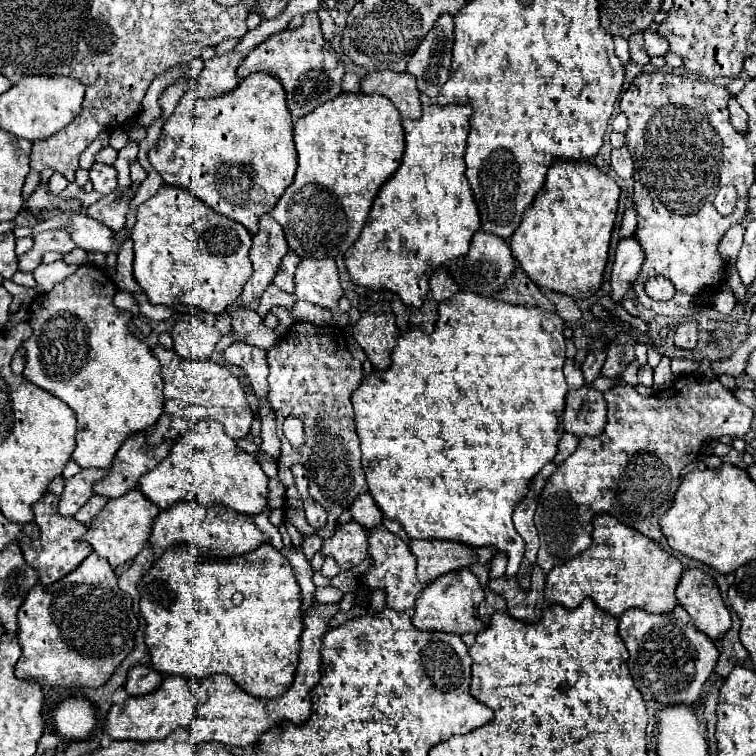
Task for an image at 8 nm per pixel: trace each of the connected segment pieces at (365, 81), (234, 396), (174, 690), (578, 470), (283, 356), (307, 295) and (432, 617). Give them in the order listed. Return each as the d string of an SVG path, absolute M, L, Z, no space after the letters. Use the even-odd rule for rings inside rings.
M368 72L362 78L362 92L366 94L382 94L394 102L394 106L400 110L402 118L414 118L420 116L420 92L416 88L414 76L408 72Z
M164 346L154 348L156 358L162 366L162 380L164 380L164 412L158 418L158 422L146 430L148 444L160 444L164 438L178 438L184 434L196 420L200 418L212 418L224 424L226 434L234 440L240 440L248 434L254 416L252 408L246 404L244 388L236 376L232 376L226 368L220 364L214 364L210 360L192 360L178 356L174 350L168 350Z
M166 676L158 690L146 696L130 696L122 706L112 704L106 722L106 734L112 740L162 740L172 730L180 726L188 726L194 720L198 700L192 692L188 678L182 676Z
M690 376L690 384L682 384L680 390L676 390L676 392L666 392L666 394L654 394L654 396L648 396L648 398L640 396L640 394L634 390L634 386L630 386L630 384L620 384L620 386L614 386L614 388L610 388L610 390L606 390L606 392L604 392L604 398L606 398L606 404L608 404L608 422L606 422L604 434L602 434L600 438L584 438L584 440L580 442L580 446L578 446L562 464L558 464L556 472L550 476L550 480L548 480L546 486L544 486L542 496L538 498L538 510L536 510L536 528L538 528L538 536L540 536L538 564L542 566L544 572L550 572L554 566L564 564L564 562L570 560L574 554L584 552L584 550L592 544L592 518L594 518L596 514L600 514L600 512L608 512L608 514L616 516L616 518L622 520L624 524L636 528L636 530L642 532L644 536L648 536L648 538L652 538L652 540L658 542L658 540L662 538L662 530L660 530L658 520L660 520L660 516L670 508L670 504L672 504L672 500L674 500L674 494L676 494L678 484L680 484L682 468L684 468L686 464L692 464L692 462L698 460L704 442L718 440L720 436L730 436L730 438L742 436L742 438L744 438L746 432L748 432L750 426L752 426L752 420L754 420L754 412L752 412L748 406L744 406L738 398L734 398L734 394L732 394L728 388L724 388L718 378L716 378L716 380L704 380L704 378L700 378L700 376Z
M298 320L292 328L290 334L284 336L282 340L278 340L274 344L274 348L268 350L266 354L268 360L268 394L266 394L266 402L268 406L274 410L276 414L276 430L278 430L278 438L282 442L282 454L278 458L278 478L280 482L286 486L286 520L292 522L296 526L296 530L300 534L318 534L324 540L330 538L334 534L336 528L336 520L338 516L354 502L356 496L360 496L362 492L368 492L368 482L360 464L360 444L358 444L358 436L356 436L356 428L354 428L354 412L350 406L350 394L354 392L354 388L360 384L362 380L362 362L356 360L348 346L346 346L346 338L344 332L336 326L316 326L308 320ZM288 416L300 418L304 422L304 434L306 434L306 442L300 450L296 450L282 432L282 424ZM300 462L306 466L308 476L310 476L310 494L316 502L320 502L326 512L328 512L328 524L324 528L312 528L308 524L308 520L304 518L304 510L300 510L302 506L296 508L294 500L290 500L290 492L294 492L294 484L292 484L292 472L290 468Z
M302 258L296 268L296 296L338 314L342 286L334 258Z
M460 568L454 572L448 572L444 576L438 576L436 580L432 580L430 584L424 586L424 590L418 594L416 598L416 614L412 618L412 624L418 630L426 630L426 632L452 632L452 634L466 634L466 632L482 632L486 626L482 620L478 620L478 604L484 600L484 592L482 586L478 584L478 578L468 570L468 568Z

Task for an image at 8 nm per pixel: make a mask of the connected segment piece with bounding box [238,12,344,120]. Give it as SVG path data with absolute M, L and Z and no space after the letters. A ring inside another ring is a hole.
M310 12L304 16L304 24L296 30L282 30L250 52L240 68L238 78L246 78L250 72L270 72L274 74L286 88L286 100L292 114L292 120L298 120L312 112L322 102L338 96L342 92L342 76L344 76L344 64L338 58L336 50L330 46L330 42L324 38L320 30L320 18L316 12Z

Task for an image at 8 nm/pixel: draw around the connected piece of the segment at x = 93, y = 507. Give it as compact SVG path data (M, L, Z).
M94 494L82 508L80 508L80 512L74 516L78 522L82 522L82 524L90 524L90 520L102 510L102 506L108 502L108 498L106 496L100 496L100 494Z

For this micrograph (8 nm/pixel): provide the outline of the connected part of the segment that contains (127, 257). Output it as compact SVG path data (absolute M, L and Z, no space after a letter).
M126 238L120 252L118 252L118 266L116 266L116 274L114 274L114 284L120 288L120 290L126 290L126 292L138 292L140 286L138 282L134 280L133 276L133 261L134 250L132 239Z

